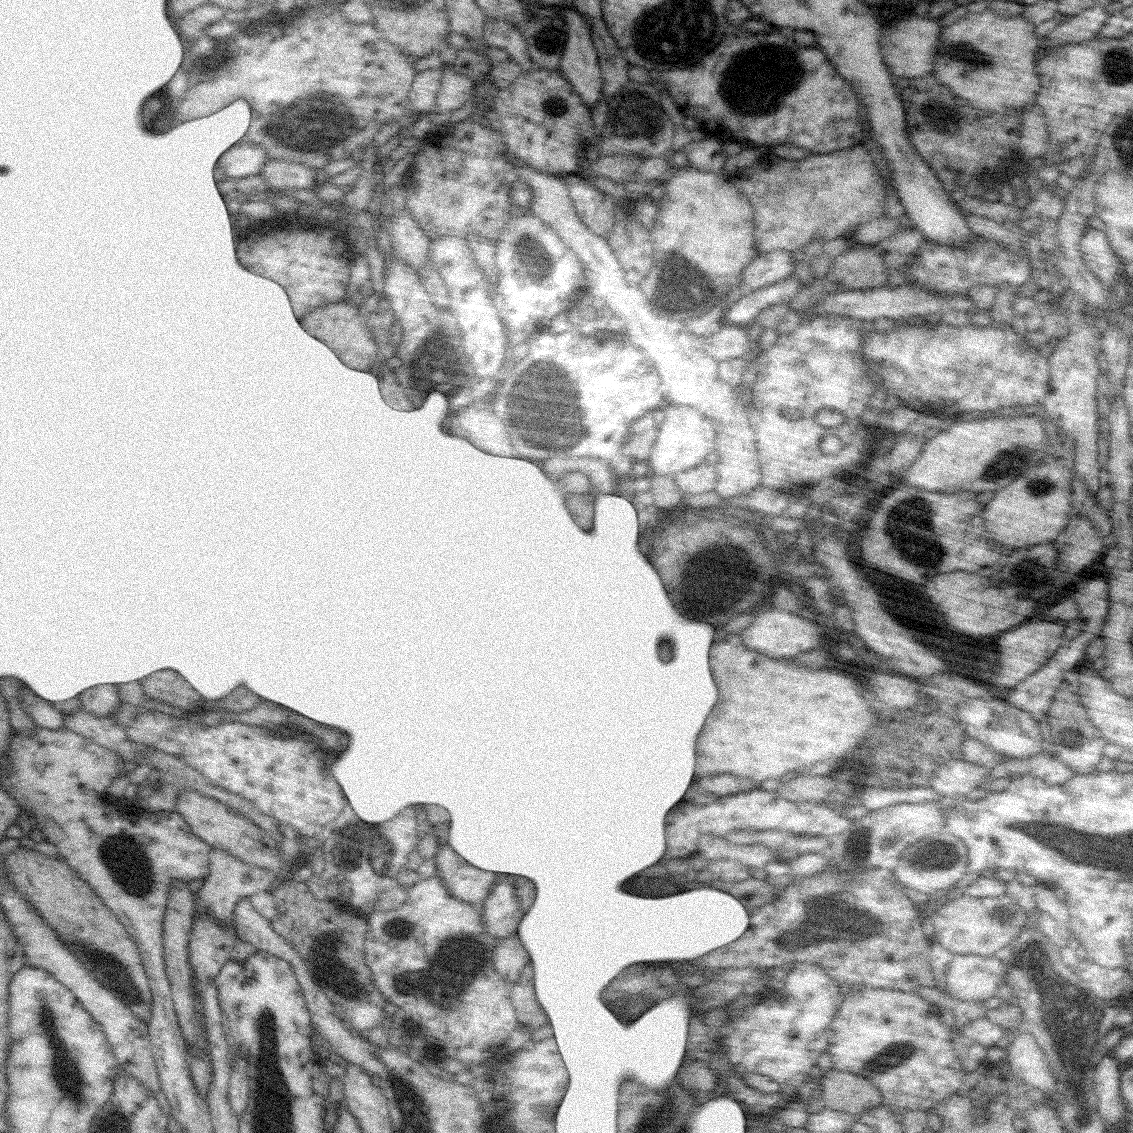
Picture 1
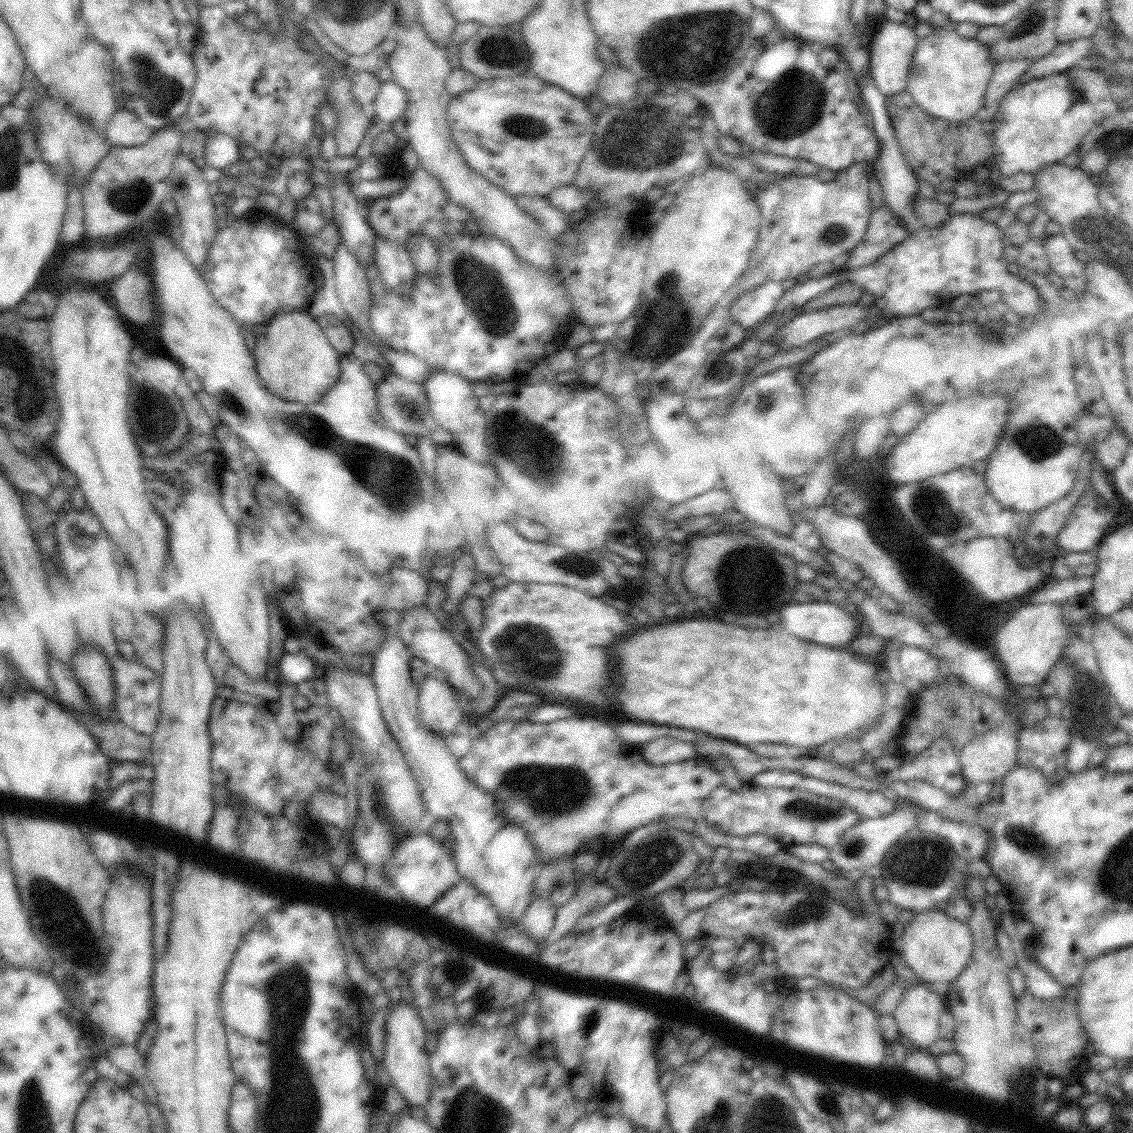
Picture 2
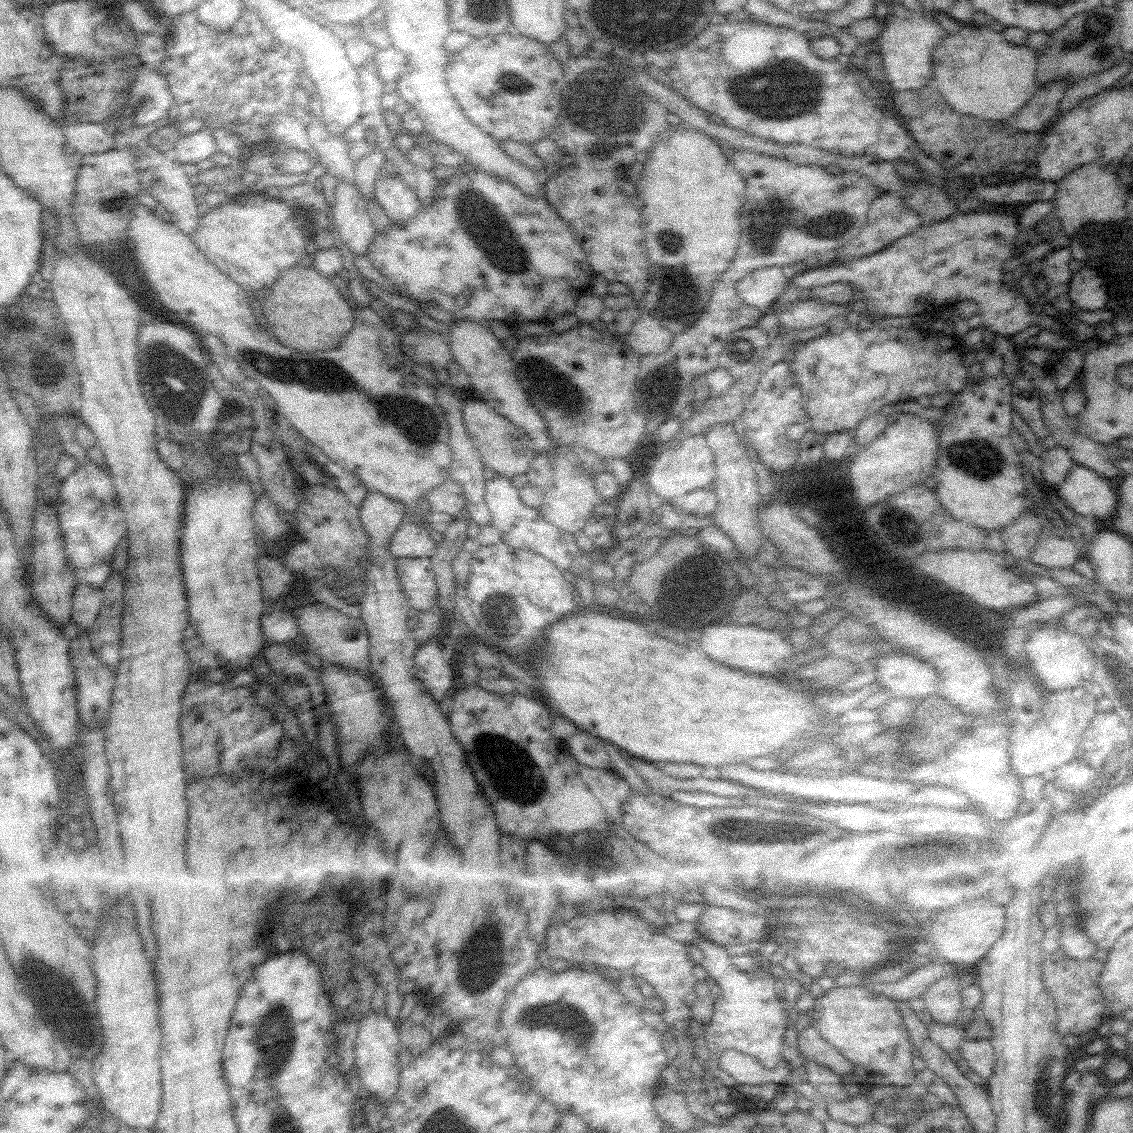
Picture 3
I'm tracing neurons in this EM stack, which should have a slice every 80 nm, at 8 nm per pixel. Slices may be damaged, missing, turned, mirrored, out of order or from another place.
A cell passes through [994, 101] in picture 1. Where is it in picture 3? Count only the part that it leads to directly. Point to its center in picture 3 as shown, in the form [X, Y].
[983, 76]

